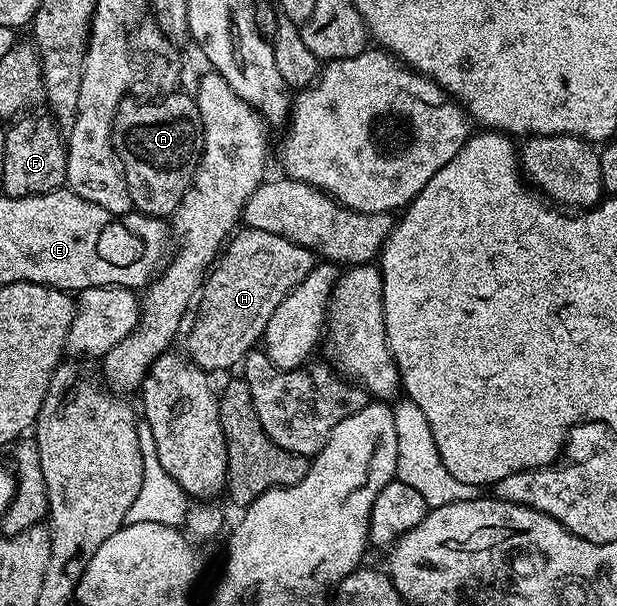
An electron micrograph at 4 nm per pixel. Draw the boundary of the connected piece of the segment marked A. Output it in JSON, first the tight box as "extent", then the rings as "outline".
{"extent":[112,93,204,217],"outline":[[[168,93],[157,103],[131,103],[125,101],[112,118],[112,148],[116,150],[116,160],[124,172],[124,180],[132,198],[133,208],[141,215],[171,217],[196,175],[200,154],[204,151],[204,122],[195,98],[191,94]]]}

